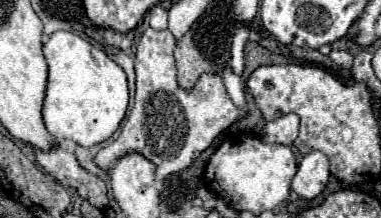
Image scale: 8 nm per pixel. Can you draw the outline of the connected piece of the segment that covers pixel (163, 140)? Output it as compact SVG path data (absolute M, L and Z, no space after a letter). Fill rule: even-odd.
M145 29L137 45L135 73L137 91L131 115L123 123L121 135L97 153L95 163L99 167L111 169L121 155L137 151L157 165L157 179L165 179L167 175L187 169L197 159L197 155L201 155L213 143L213 139L221 131L225 131L237 119L243 119L247 115L245 109L239 109L231 101L219 75L201 75L193 91L183 91L177 85L177 67L171 49L171 33L167 29Z

